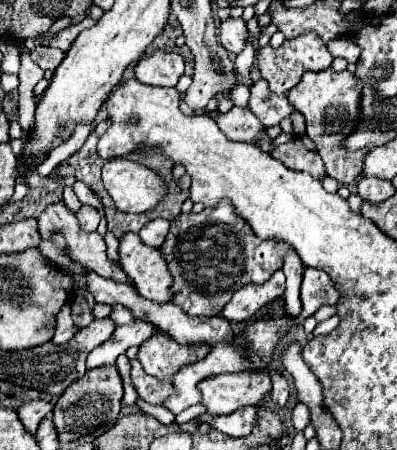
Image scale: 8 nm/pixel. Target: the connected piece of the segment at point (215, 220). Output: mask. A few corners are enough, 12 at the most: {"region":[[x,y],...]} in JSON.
{"region":[[229,201],[181,213],[159,247],[171,301],[213,317],[283,267]]}

